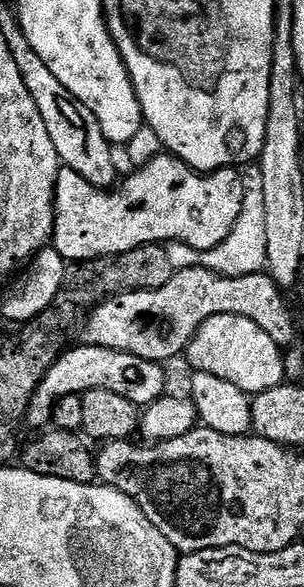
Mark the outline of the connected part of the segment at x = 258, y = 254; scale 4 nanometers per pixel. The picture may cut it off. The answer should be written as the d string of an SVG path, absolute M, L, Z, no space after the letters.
M258 188L247 189L244 204L232 232L216 248L193 250L183 242L171 242L166 246L168 260L175 271L199 266L205 270L215 270L224 276L248 276L263 273L266 265L266 241L264 240L264 212L262 211L262 191Z

